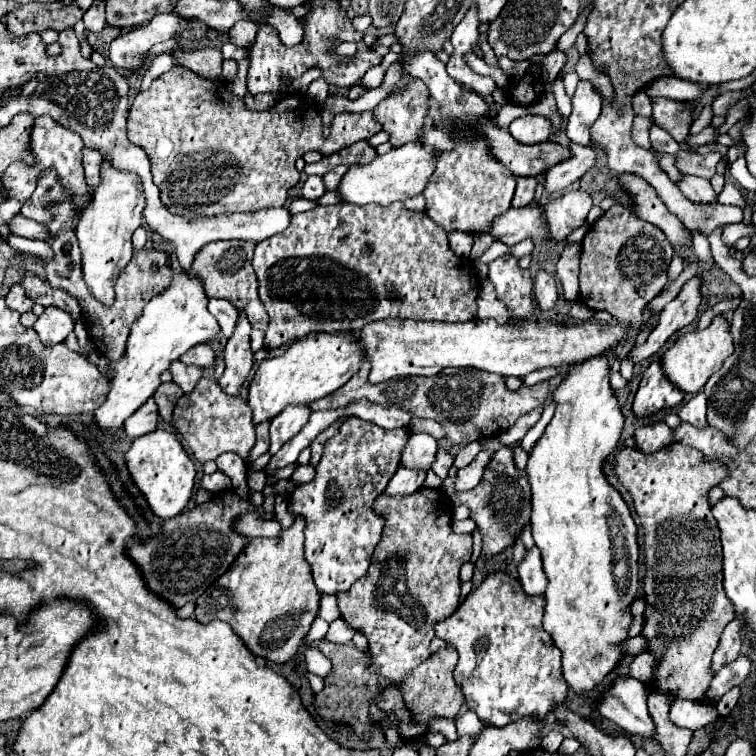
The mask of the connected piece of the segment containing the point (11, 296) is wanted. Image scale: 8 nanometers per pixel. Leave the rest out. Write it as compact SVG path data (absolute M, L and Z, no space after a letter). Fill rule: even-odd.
M13 284L13 286L11 286L9 294L5 296L5 304L7 304L11 310L21 312L21 314L23 314L23 312L29 312L31 306L33 306L33 302L25 296L25 290L23 290L21 284Z

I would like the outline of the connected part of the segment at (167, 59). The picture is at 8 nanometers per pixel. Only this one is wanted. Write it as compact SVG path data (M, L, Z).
M159 54L159 56L151 62L149 70L145 72L145 76L143 76L143 80L141 80L140 90L147 90L147 88L151 86L151 82L153 82L157 76L165 74L167 70L171 70L171 68L175 68L175 66L179 66L179 64L175 62L175 58L173 58L171 54Z

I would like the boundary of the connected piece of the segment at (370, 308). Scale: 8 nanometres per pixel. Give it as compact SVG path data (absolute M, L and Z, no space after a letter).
M339 202L295 214L283 232L255 246L253 270L259 280L259 298L269 314L265 348L281 346L289 338L303 338L311 332L359 330L369 322L387 318L445 318L449 322L469 322L477 316L475 300L479 294L479 278L471 260L455 256L449 248L447 232L441 232L425 212L407 210L403 202L391 204L389 208Z

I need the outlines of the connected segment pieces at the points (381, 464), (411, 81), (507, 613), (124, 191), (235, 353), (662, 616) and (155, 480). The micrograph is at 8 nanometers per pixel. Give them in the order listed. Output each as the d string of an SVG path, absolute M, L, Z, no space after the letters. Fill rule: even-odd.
M351 416L341 424L339 434L327 440L321 462L317 464L317 476L309 484L297 486L291 494L289 512L295 516L301 514L307 520L305 560L321 594L345 592L367 572L383 530L383 520L375 516L371 506L397 472L407 440L407 428L385 430Z
M403 72L403 80L401 86L395 86L389 96L375 106L373 114L389 134L391 144L421 144L421 130L429 110L429 90L407 72ZM403 88L409 90L403 94Z
M497 572L497 574L487 576L487 578L483 580L483 584L481 584L477 590L473 590L473 592L465 598L465 602L463 602L449 618L441 620L441 622L437 624L437 628L435 628L435 634L457 650L459 662L457 662L457 666L455 666L455 682L457 682L457 686L463 690L465 702L467 702L469 710L475 712L485 724L491 724L491 726L507 726L507 724L517 722L517 720L527 718L527 716L529 716L529 718L545 720L545 718L551 714L551 708L555 706L555 700L557 700L557 702L565 702L565 698L567 698L569 686L561 680L561 678L563 678L563 674L561 674L561 650L553 644L553 638L543 630L543 606L545 606L545 600L543 600L543 598L539 598L539 596L525 596L521 584L519 584L515 578L511 578L509 574Z
M103 160L103 180L93 192L93 204L81 214L75 228L79 248L83 280L91 290L91 296L103 306L111 306L115 300L115 282L119 272L127 266L133 256L131 234L141 226L141 210L145 208L145 198L137 176L129 172L117 172L109 160Z
M239 310L239 318L235 324L233 336L225 346L225 374L219 380L219 386L225 394L235 396L239 386L245 382L253 367L253 352L251 352L251 324L243 310Z
M679 442L655 454L623 448L615 462L615 472L629 490L643 526L647 606L641 636L657 660L649 690L665 692L673 700L703 702L713 680L711 656L723 628L735 618L733 602L723 590L719 528L707 502L707 490L717 486L727 470L719 462L705 462L701 452Z
M155 430L137 438L131 444L129 452L125 454L125 460L135 484L141 488L151 510L159 518L173 518L185 510L187 502L193 496L195 464L191 462L191 458L187 456L187 452L183 450L181 442L175 438L173 432Z

